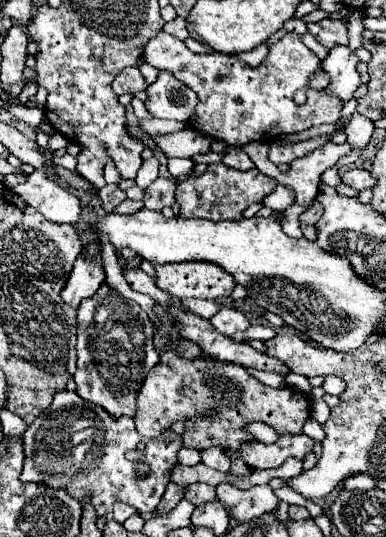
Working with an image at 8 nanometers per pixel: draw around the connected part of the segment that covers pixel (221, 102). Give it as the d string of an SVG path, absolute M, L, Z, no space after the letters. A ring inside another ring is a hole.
M163 31L145 45L143 57L153 67L171 71L177 79L181 79L187 87L191 87L197 93L199 103L195 107L195 113L189 119L189 125L213 139L221 139L221 141L229 143L233 147L241 147L251 141L273 141L281 135L299 133L299 131L305 131L305 129L321 125L321 123L335 123L341 117L341 109L331 97L309 87L311 77L321 71L321 59L309 47L305 47L305 43L301 41L301 35L297 35L297 33L287 33L283 39L273 43L269 49L269 55L261 61L259 67L249 67L245 61L237 59L235 55L217 53L217 51L207 53L207 55L197 55L197 53L189 51L183 41L171 37ZM299 89L307 89L307 101L303 105L297 105L293 99Z

